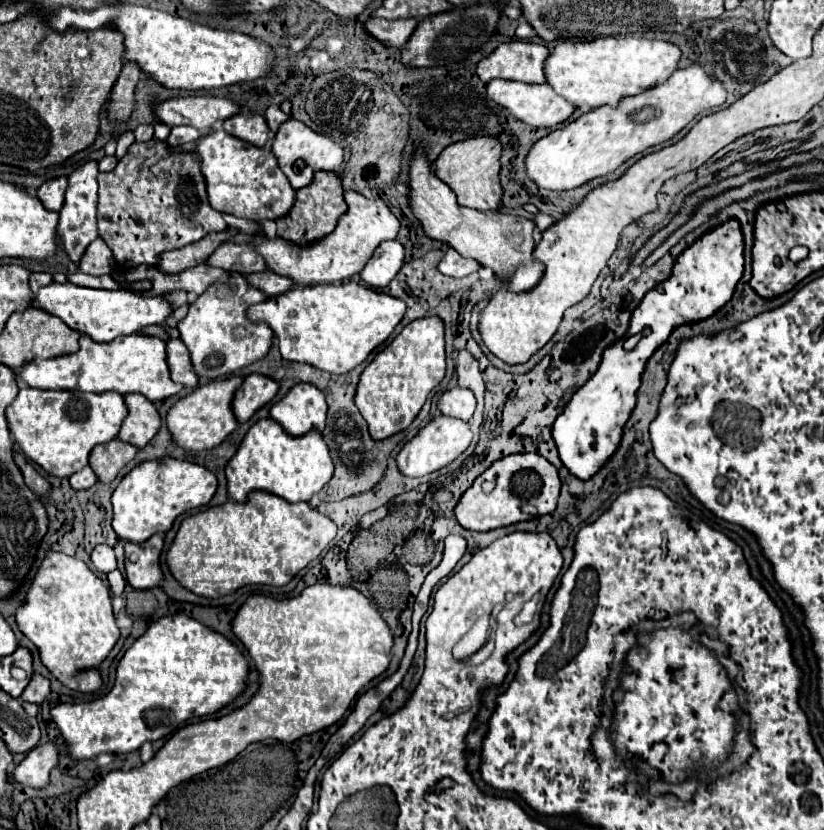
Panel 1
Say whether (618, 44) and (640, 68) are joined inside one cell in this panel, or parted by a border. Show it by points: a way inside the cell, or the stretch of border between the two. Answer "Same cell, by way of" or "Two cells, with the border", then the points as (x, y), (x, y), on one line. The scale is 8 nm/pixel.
Same cell, by way of (632, 68)

